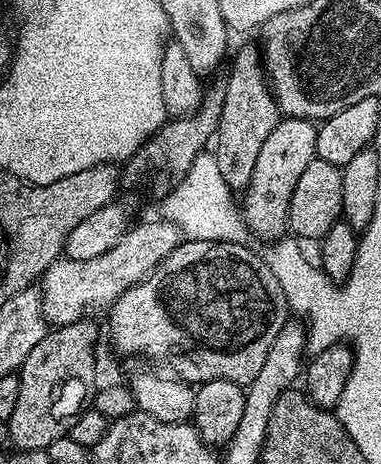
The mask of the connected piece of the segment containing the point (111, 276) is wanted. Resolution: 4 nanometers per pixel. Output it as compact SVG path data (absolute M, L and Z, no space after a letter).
M139 223L128 230L127 234L101 257L92 257L90 261L73 261L60 257L49 265L43 278L38 280L37 290L43 298L43 318L52 328L64 327L78 319L90 316L91 311L110 312L112 305L120 299L135 283L146 279L155 266L181 242L181 232L173 223Z

